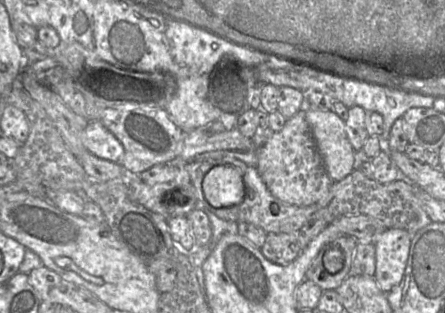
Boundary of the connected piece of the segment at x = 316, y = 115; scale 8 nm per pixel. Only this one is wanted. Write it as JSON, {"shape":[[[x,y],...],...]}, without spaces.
{"shape":[[[308,106],[303,111],[327,174],[333,182],[341,181],[354,170],[355,157],[345,121],[332,111]]]}

